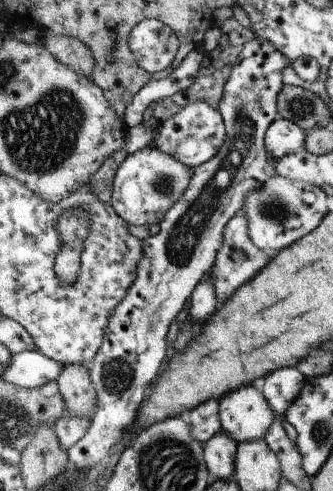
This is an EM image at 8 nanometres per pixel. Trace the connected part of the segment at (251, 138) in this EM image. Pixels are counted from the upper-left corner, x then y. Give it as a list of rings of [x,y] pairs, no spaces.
[[[253,37],[251,41],[247,41],[237,56],[229,79],[224,85],[221,103],[219,103],[220,113],[227,126],[227,139],[224,147],[212,160],[195,168],[192,184],[161,221],[159,233],[142,239],[144,259],[140,261],[140,267],[136,272],[136,283],[132,285],[128,296],[117,305],[116,313],[109,321],[104,343],[89,367],[97,393],[96,412],[83,439],[75,447],[68,449],[68,463],[75,470],[99,469],[99,463],[111,453],[115,445],[121,443],[127,427],[135,421],[135,417],[141,415],[141,403],[146,398],[145,391],[151,385],[151,381],[159,375],[161,363],[167,355],[165,337],[169,333],[169,325],[189,301],[195,285],[200,284],[216,263],[220,249],[224,247],[225,229],[232,217],[241,213],[250,194],[261,189],[261,185],[268,180],[268,150],[265,137],[267,137],[268,129],[279,117],[279,95],[284,89],[284,69],[288,65],[288,58],[281,51],[277,51],[273,43],[259,39],[259,37]]]

